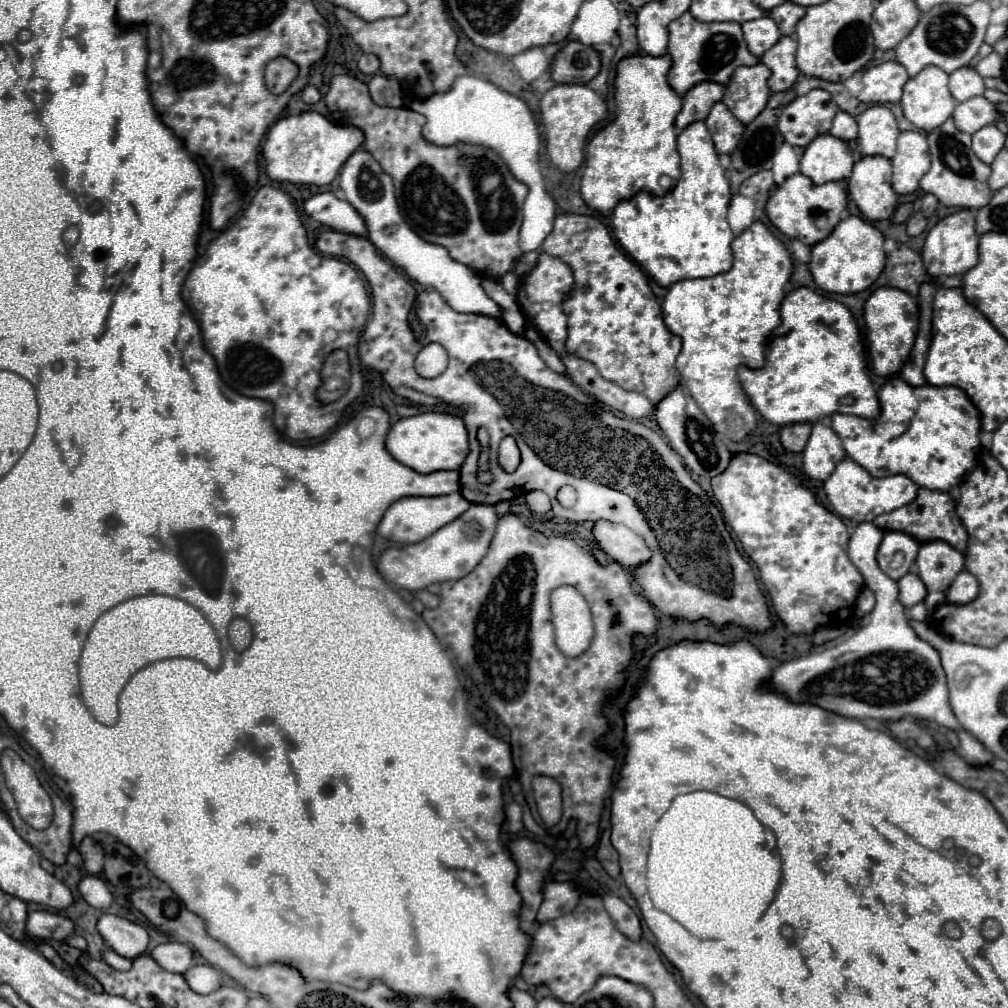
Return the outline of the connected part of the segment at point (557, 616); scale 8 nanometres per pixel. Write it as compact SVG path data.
M560 586L550 594L556 646L574 658L588 650L594 638L592 614L586 598L574 586Z

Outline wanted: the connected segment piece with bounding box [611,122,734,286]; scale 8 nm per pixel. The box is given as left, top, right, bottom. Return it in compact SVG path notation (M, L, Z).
M694 122L678 134L678 154L682 158L682 176L678 184L662 198L650 192L638 192L630 200L618 202L611 215L612 231L619 246L626 250L660 286L670 286L686 278L708 278L732 268L732 248L730 242L734 234L726 222L728 202L730 202L730 184L726 170L718 162L718 152L706 130L704 122Z

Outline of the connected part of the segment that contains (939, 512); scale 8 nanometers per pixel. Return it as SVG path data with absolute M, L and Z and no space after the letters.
M920 488L918 496L914 502L888 512L888 514L880 514L874 524L878 524L880 530L888 532L888 530L898 530L904 534L910 534L912 538L916 538L918 542L928 542L928 540L944 540L950 546L954 546L956 550L964 552L966 550L966 528L962 526L958 514L956 514L956 500L948 494L948 492L938 492L938 490L926 490Z

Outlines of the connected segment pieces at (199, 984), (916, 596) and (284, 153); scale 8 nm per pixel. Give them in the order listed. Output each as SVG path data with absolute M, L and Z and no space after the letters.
M196 964L184 974L188 986L198 994L210 994L220 988L220 974L208 964Z
M908 572L898 580L899 600L905 608L910 608L916 602L922 602L926 598L926 584L920 580L918 574Z
M302 112L296 116L284 116L268 130L266 142L262 146L266 174L278 182L286 180L294 184L324 186L336 178L346 158L350 158L350 154L354 154L362 142L364 142L362 130L358 130L356 126L332 122L320 112Z

